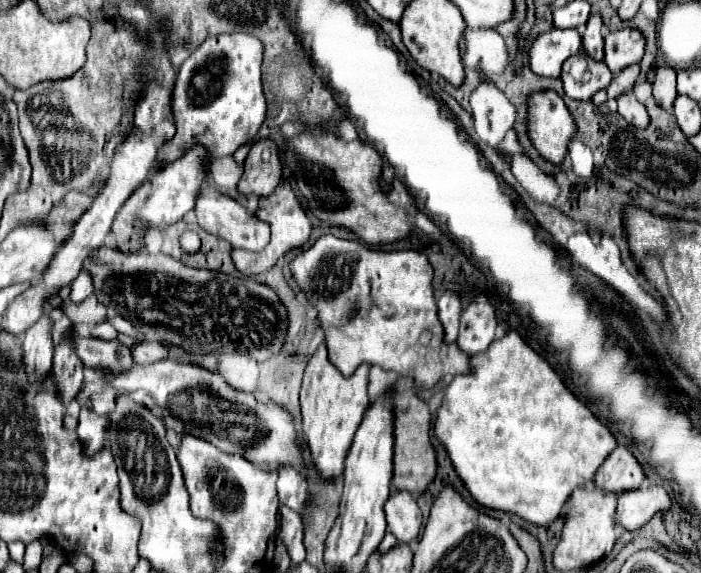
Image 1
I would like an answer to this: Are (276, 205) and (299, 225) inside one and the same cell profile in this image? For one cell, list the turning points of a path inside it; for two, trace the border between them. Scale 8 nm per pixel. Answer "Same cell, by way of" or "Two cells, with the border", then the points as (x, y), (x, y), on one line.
Same cell, by way of (283, 219)

